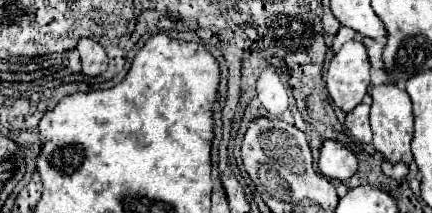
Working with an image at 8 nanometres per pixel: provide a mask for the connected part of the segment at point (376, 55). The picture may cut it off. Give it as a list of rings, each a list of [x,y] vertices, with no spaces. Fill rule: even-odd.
[[[354,34],[354,40],[358,40],[358,42],[362,42],[364,46],[366,46],[366,50],[368,50],[368,56],[370,56],[370,64],[374,66],[374,68],[382,68],[382,48],[384,46],[380,46],[376,40],[372,40],[372,38],[366,38],[366,36],[362,36],[362,34]]]

